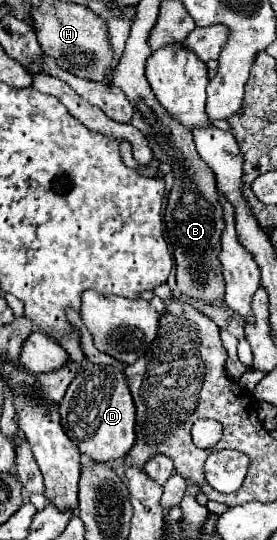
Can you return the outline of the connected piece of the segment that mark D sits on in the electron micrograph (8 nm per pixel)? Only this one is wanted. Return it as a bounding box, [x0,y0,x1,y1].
[61,364,135,462]

